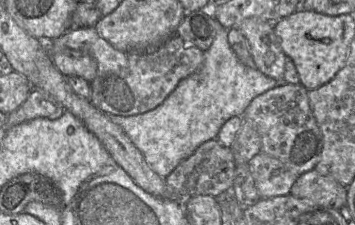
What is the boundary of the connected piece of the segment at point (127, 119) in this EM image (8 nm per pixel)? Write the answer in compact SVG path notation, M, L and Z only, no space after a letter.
M217 23L211 46L204 51L202 66L182 79L162 104L142 114L118 116L106 114L122 128L143 154L150 168L166 178L177 165L189 157L202 143L217 139L222 125L234 116L243 116L250 102L282 82L242 64L228 42L228 29Z

